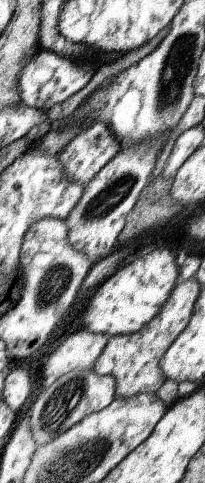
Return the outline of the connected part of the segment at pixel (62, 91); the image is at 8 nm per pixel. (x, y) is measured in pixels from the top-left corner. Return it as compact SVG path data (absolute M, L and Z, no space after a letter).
M40 49L19 73L21 101L24 106L41 110L54 107L56 103L66 101L86 87L98 68L99 65L94 61L74 61L72 58L63 58L60 54Z

